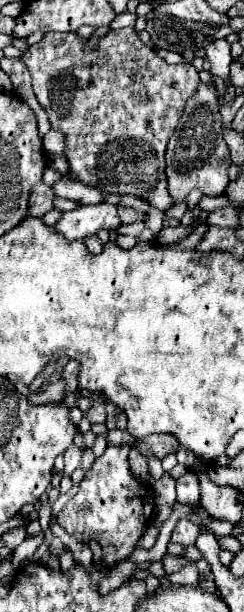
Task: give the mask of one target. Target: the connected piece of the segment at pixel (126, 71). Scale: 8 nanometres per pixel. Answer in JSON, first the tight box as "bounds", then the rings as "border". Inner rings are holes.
{"bounds":[22,28,200,212],"border":[[[134,28],[110,30],[100,40],[98,48],[86,48],[84,40],[74,32],[46,32],[38,44],[28,46],[22,60],[32,74],[38,102],[46,108],[52,126],[60,128],[66,136],[66,158],[74,180],[96,186],[106,194],[136,194],[166,212],[174,202],[166,190],[164,152],[180,116],[184,114],[186,102],[198,92],[200,76],[196,68],[188,64],[166,64],[154,50],[140,42]]]}

